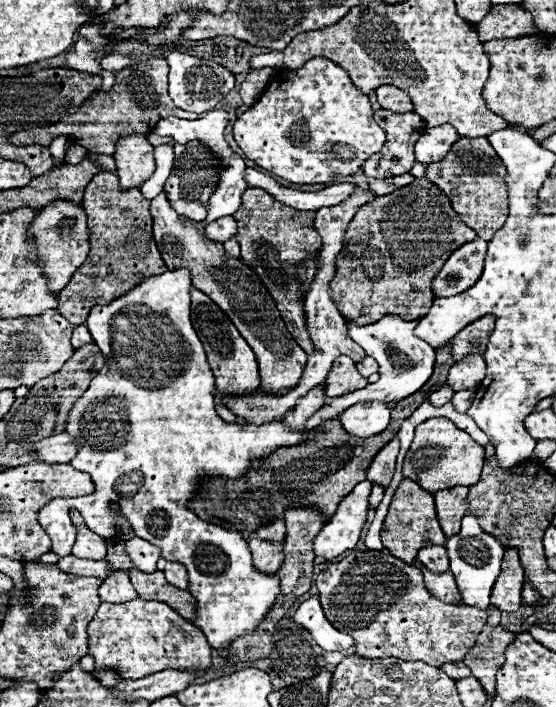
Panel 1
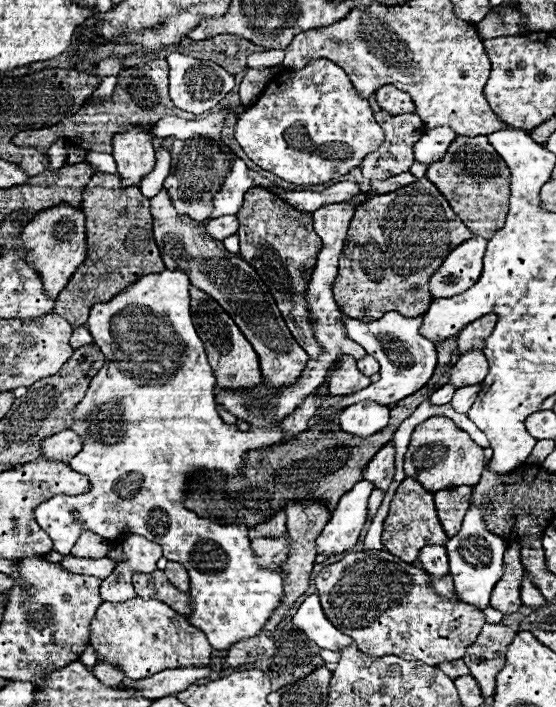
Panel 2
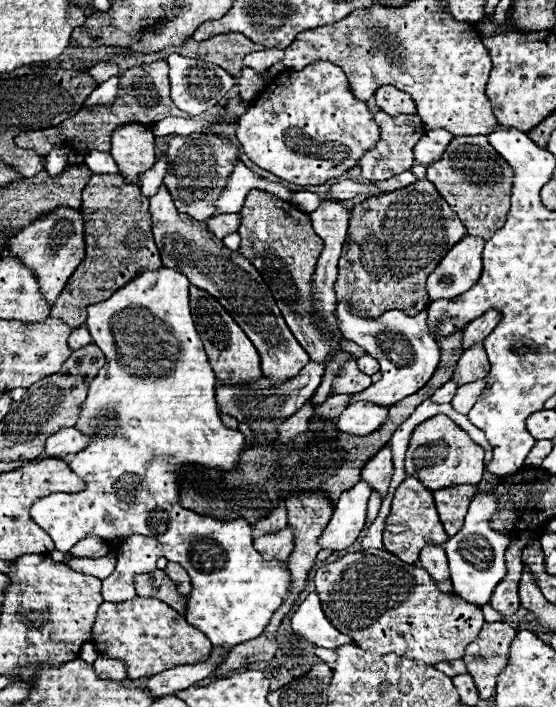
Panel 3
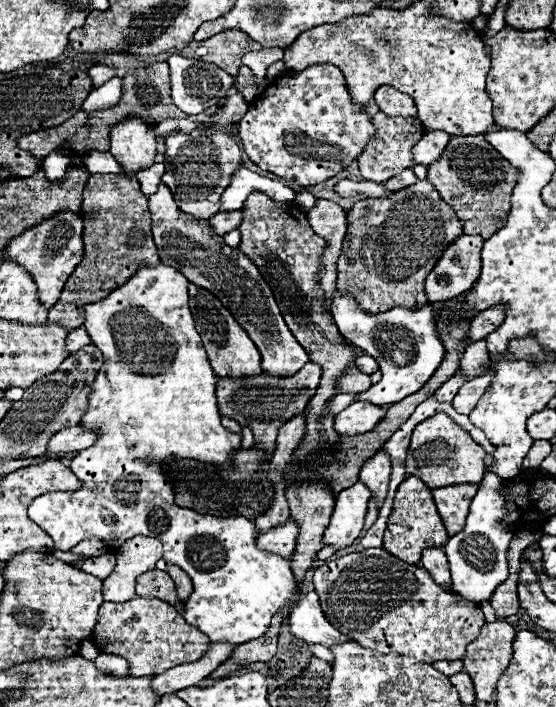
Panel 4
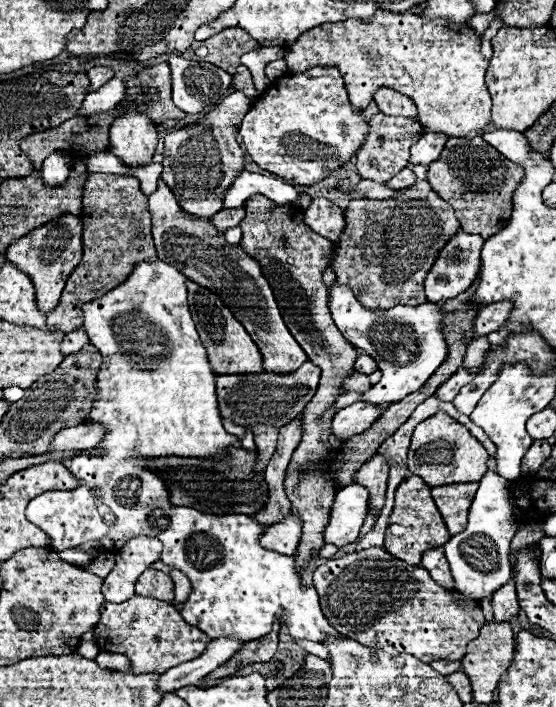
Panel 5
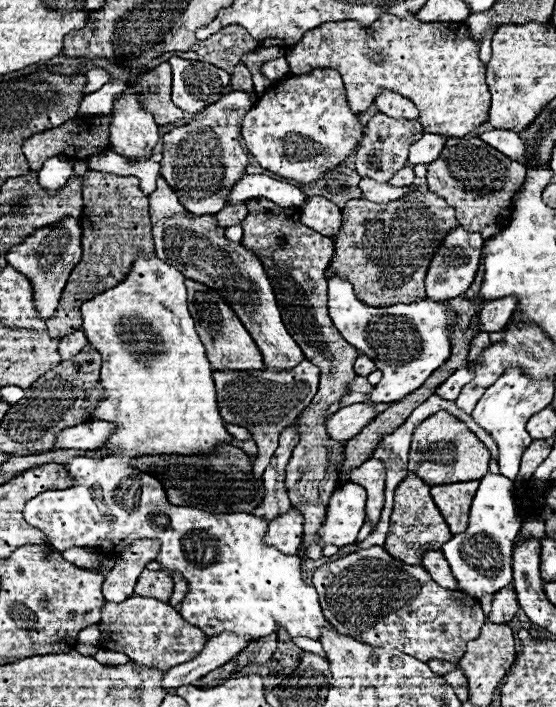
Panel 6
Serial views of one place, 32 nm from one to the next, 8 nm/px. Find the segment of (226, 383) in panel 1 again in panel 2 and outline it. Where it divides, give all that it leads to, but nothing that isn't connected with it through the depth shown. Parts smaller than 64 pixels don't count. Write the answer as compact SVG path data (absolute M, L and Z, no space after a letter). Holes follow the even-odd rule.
M190 288L192 296L192 320L196 326L196 332L200 334L200 340L204 342L208 362L214 370L216 376L216 386L226 388L226 390L246 390L254 388L262 382L260 378L260 368L258 368L258 358L256 352L252 350L250 342L240 334L238 326L228 318L228 314L220 308L216 300L212 300L208 294L200 292L198 288Z

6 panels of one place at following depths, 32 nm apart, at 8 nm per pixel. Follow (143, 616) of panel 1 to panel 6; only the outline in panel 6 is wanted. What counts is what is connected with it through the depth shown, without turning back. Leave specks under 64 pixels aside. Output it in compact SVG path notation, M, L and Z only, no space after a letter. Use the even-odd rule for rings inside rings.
M132 596L120 604L106 602L102 606L98 630L102 634L102 642L98 644L102 650L124 652L134 664L158 668L162 672L198 656L208 642L208 636L202 634L200 628L184 622L174 606L144 596Z

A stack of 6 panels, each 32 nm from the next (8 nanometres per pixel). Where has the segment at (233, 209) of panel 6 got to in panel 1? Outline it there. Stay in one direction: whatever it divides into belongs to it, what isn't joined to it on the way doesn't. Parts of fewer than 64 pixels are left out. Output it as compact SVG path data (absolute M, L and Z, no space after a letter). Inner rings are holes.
M232 216L220 218L220 220L216 220L216 222L212 222L212 224L206 226L206 234L208 234L208 238L212 242L224 244L226 240L230 240L236 234L236 220Z

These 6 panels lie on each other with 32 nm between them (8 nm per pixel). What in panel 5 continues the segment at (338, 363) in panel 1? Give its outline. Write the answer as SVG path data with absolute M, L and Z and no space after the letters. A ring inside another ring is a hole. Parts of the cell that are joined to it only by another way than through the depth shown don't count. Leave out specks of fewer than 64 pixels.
M352 372L352 376L350 378L346 378L344 380L344 392L364 392L364 390L370 390L372 388L372 384L370 384L370 380L368 380L368 376L366 374L360 374L360 372Z

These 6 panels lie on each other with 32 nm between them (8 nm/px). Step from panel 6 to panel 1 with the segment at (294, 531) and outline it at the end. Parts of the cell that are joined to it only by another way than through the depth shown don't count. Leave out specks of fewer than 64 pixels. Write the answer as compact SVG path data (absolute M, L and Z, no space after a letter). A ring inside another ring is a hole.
M250 540L250 550L252 550L252 562L254 568L262 574L272 574L280 568L280 562L284 560L282 544L272 544L264 540Z

